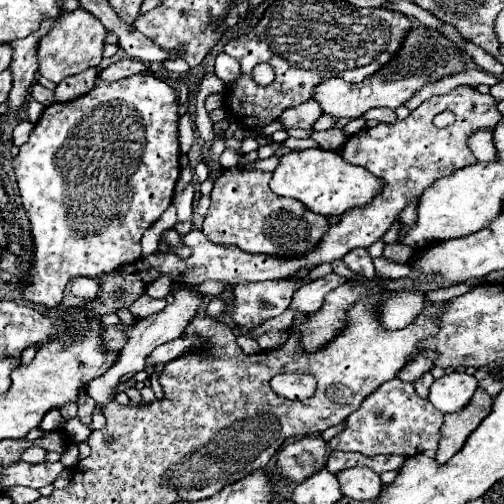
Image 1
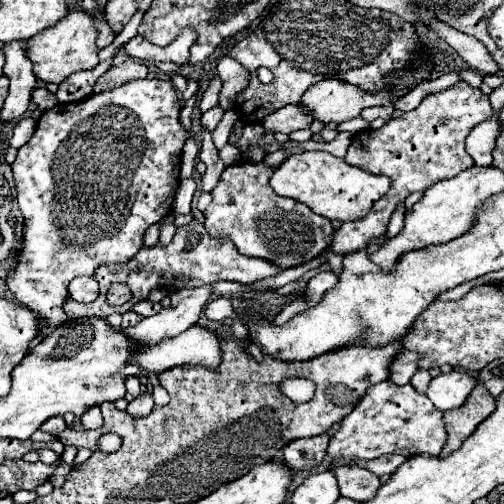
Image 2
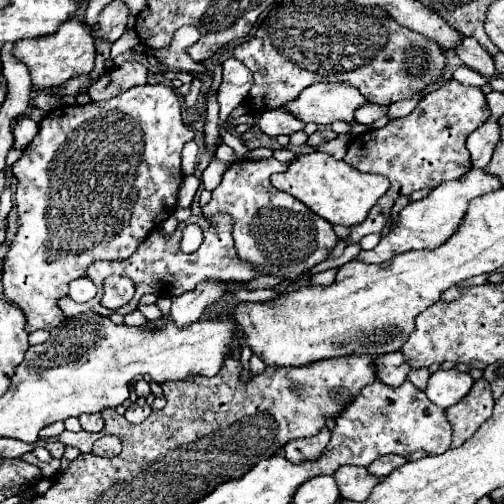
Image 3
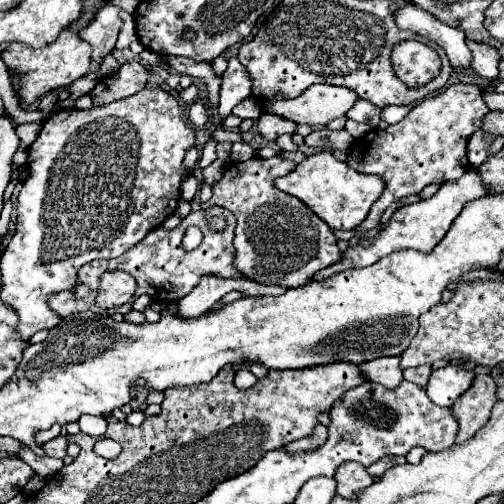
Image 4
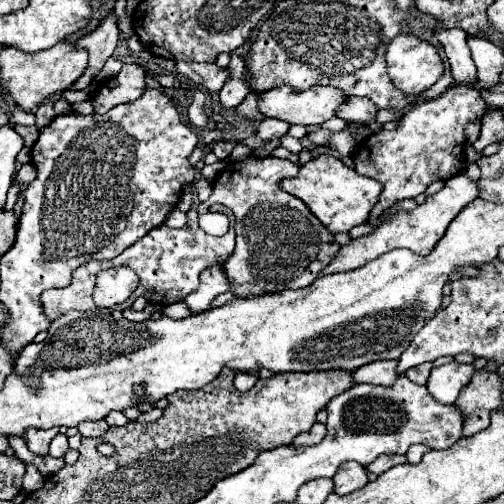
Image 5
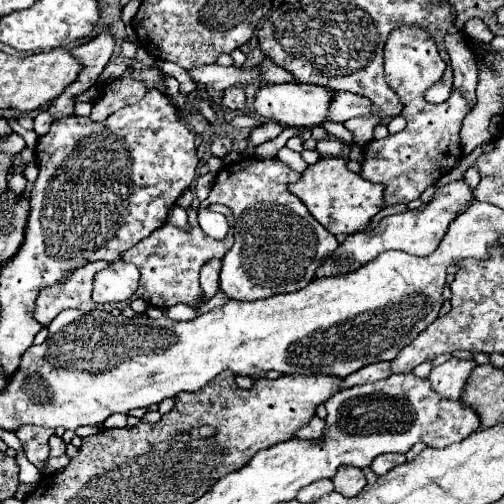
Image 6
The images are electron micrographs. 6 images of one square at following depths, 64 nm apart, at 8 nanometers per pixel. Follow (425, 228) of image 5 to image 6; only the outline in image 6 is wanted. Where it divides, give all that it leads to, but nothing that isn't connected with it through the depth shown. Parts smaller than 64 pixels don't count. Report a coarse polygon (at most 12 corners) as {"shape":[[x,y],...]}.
{"shape":[[450,182],[418,210],[350,234],[316,278],[354,272],[388,250],[432,254],[458,208],[472,200]]}

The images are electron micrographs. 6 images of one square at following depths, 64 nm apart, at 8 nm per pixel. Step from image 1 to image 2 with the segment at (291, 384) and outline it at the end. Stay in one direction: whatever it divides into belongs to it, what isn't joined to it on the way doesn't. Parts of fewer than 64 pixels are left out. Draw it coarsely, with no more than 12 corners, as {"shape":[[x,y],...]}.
{"shape":[[304,378],[286,380],[280,388],[292,402],[308,402],[314,384]]}

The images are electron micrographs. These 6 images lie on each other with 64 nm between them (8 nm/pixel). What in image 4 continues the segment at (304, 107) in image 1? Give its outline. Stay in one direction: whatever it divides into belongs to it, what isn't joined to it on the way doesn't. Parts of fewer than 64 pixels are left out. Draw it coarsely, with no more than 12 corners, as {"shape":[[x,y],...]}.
{"shape":[[264,112],[258,132],[266,140],[292,134],[296,124]]}

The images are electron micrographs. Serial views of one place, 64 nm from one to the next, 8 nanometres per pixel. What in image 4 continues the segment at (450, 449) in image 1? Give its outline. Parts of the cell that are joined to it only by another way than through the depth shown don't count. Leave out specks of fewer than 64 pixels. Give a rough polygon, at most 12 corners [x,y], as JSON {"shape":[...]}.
{"shape":[[478,374],[454,402],[456,442],[472,438],[496,404],[496,382]]}

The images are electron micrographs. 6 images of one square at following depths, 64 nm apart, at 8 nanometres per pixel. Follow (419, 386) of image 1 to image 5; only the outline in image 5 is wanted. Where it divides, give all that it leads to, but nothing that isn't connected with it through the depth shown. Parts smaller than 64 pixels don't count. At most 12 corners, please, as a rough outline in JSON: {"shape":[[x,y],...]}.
{"shape":[[420,364],[406,372],[412,382],[426,384],[432,364]]}

